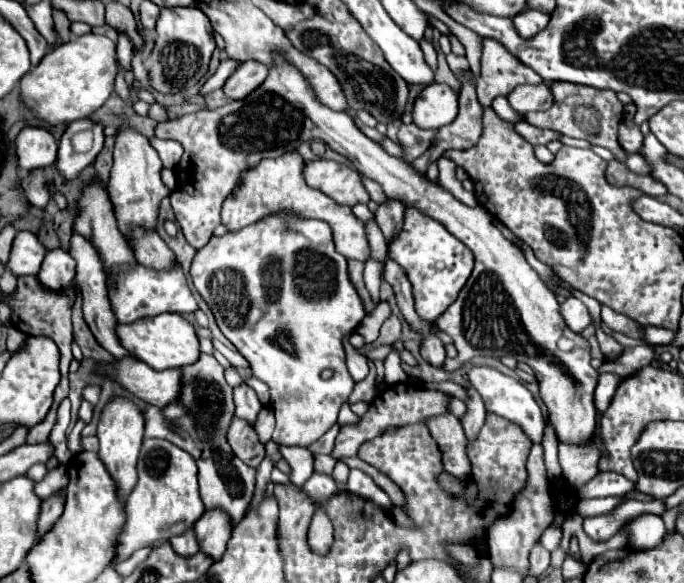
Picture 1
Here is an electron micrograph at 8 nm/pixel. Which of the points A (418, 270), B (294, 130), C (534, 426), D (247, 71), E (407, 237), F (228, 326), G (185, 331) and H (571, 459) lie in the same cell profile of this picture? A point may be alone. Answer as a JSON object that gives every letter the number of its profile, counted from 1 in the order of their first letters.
{"A":1,"B":2,"C":3,"D":4,"E":1,"F":5,"G":6,"H":7}

